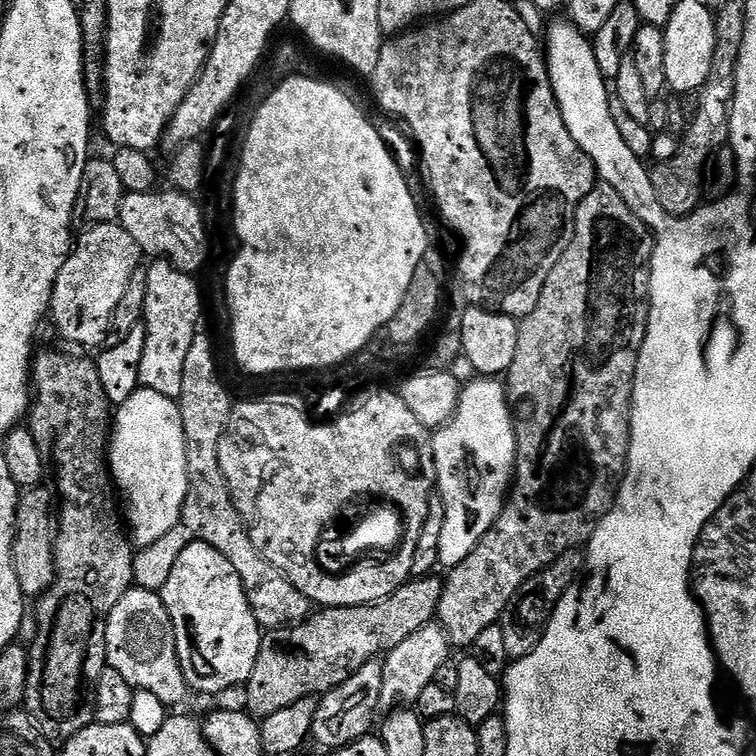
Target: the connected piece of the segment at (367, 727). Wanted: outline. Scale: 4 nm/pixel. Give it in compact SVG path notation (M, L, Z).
M379 659L366 662L358 674L354 674L342 686L333 688L331 692L319 697L311 739L317 740L324 748L335 750L345 748L355 740L361 740L373 731L372 719L381 711L380 695L384 685L384 666Z

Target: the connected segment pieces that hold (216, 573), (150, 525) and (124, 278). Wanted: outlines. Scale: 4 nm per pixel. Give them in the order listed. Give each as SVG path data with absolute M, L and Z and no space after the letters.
M195 540L182 550L182 554L178 554L178 562L174 562L174 570L170 570L170 578L166 578L159 593L174 626L176 649L184 671L185 685L196 692L224 692L239 684L240 687L247 685L254 670L254 662L258 662L262 629L252 613L242 578L234 566L230 566L226 554L214 550L214 546Z
M137 388L126 402L115 409L114 423L110 429L110 451L108 462L115 487L119 495L128 503L126 524L130 529L130 539L137 549L149 548L158 538L166 538L170 530L180 521L182 506L188 493L188 475L186 474L186 434L182 426L182 414L177 401L158 394L158 390Z
M119 222L93 224L71 245L52 291L50 320L56 323L60 336L72 344L100 350L109 343L114 310L130 286L136 269L141 267L142 253L138 242L126 234Z

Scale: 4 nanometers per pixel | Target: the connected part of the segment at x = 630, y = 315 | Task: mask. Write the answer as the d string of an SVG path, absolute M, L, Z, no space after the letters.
M597 182L582 198L576 211L576 221L572 224L568 250L562 254L558 266L550 270L550 278L546 278L546 286L542 286L542 294L538 298L538 306L529 316L519 321L518 350L514 350L514 362L510 362L506 373L506 387L509 401L514 402L514 419L516 421L516 471L512 477L512 486L504 509L496 525L478 542L474 550L465 560L447 573L444 580L444 593L438 613L439 623L453 645L464 650L471 649L473 642L490 626L500 624L508 604L514 595L532 576L538 575L543 568L548 568L560 556L568 552L583 549L591 540L594 530L604 520L604 515L611 510L620 491L620 482L624 479L628 467L628 444L632 440L632 387L636 384L636 367L644 339L648 333L648 278L652 275L652 249L654 237L638 217L618 198L618 190L614 186Z

